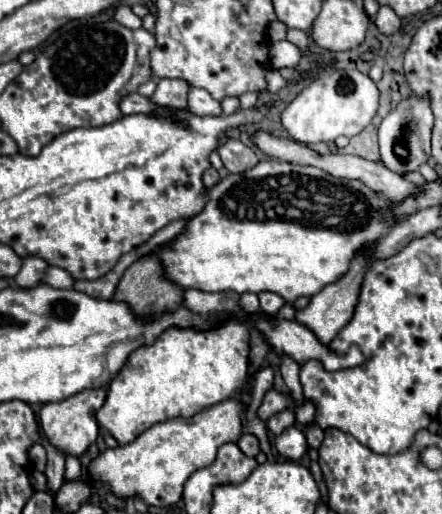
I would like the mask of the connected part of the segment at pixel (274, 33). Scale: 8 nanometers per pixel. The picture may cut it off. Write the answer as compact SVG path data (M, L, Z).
M276 20L276 22L272 22L270 24L270 28L268 28L268 38L270 40L284 40L286 38L286 24L284 22L280 22L280 20Z

